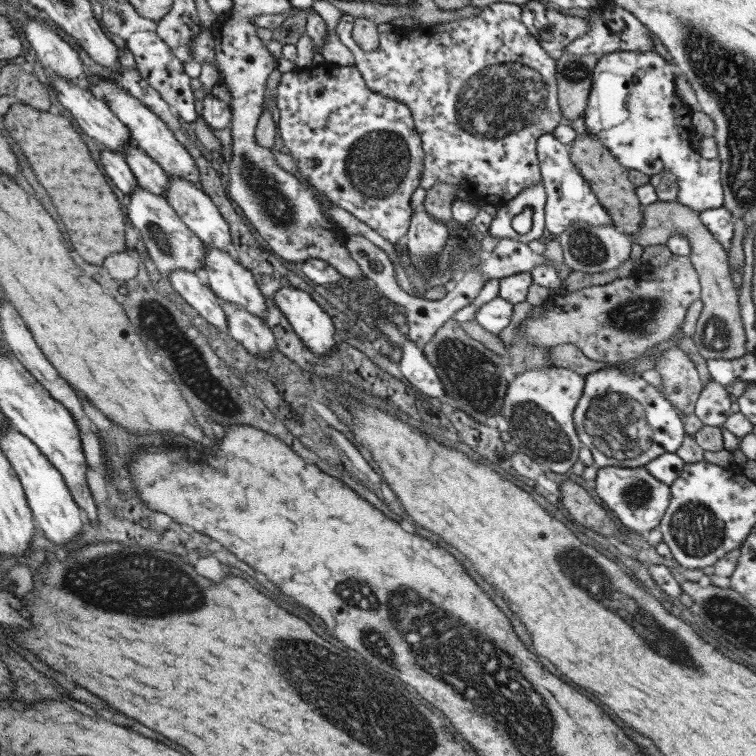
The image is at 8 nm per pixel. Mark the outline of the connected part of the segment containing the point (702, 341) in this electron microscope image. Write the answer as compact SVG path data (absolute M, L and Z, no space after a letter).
M658 199L655 203L647 205L643 212L644 220L641 229L635 234L628 234L631 242L643 247L665 245L674 234L681 234L688 238L691 253L689 259L696 269L700 279L701 302L703 309L700 313L693 341L699 353L705 359L736 360L744 356L746 350L746 335L738 308L738 290L731 279L727 251L716 237L702 222L699 211L678 204L676 201L664 202Z

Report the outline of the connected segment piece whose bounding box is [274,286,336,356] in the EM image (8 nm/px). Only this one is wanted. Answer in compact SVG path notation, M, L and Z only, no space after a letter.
M281 286L275 292L274 301L306 348L317 355L328 355L334 348L336 329L312 296L294 286Z

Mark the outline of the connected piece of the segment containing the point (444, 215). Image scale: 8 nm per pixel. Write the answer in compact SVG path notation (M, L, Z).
M439 182L427 189L423 202L425 211L439 222L450 222L452 220L452 203L457 198L455 195L458 186Z

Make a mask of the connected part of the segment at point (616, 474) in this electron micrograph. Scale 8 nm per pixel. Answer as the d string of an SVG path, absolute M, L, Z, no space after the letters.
M599 467L595 482L600 500L606 503L625 527L640 535L646 535L659 526L672 500L669 486L652 476L644 467Z

